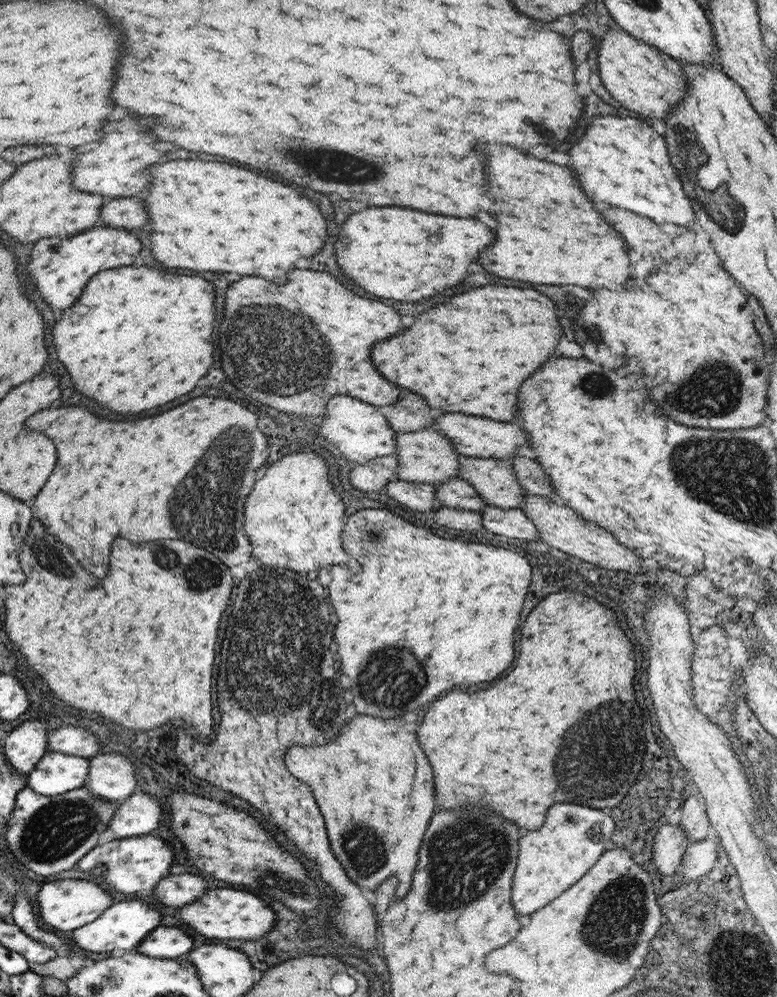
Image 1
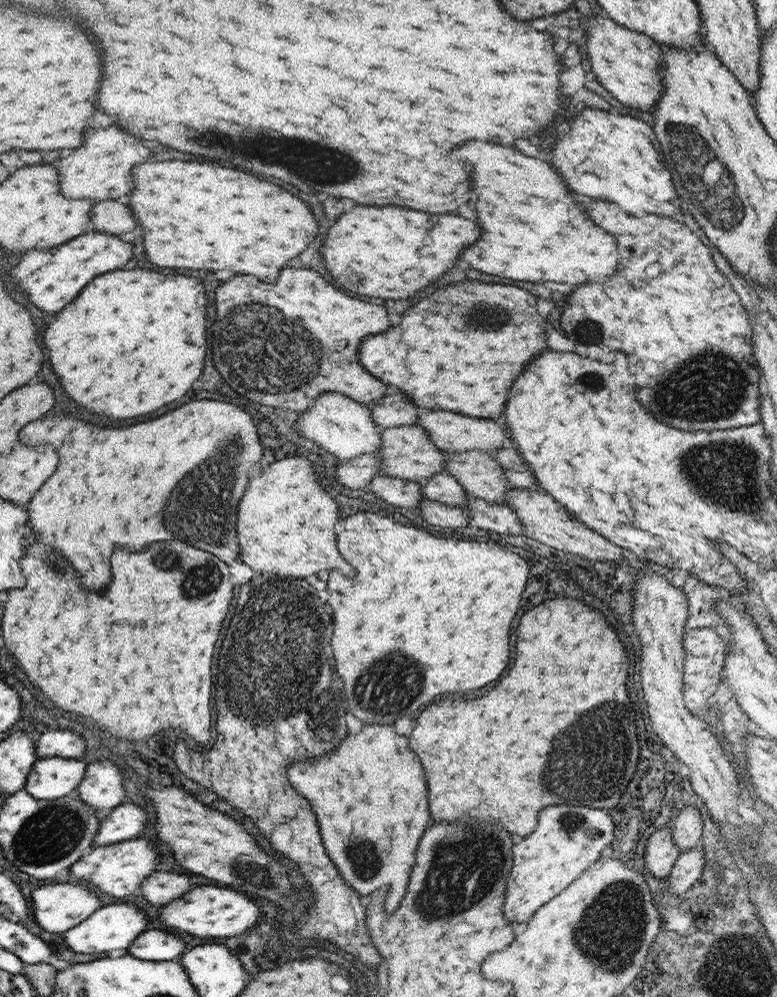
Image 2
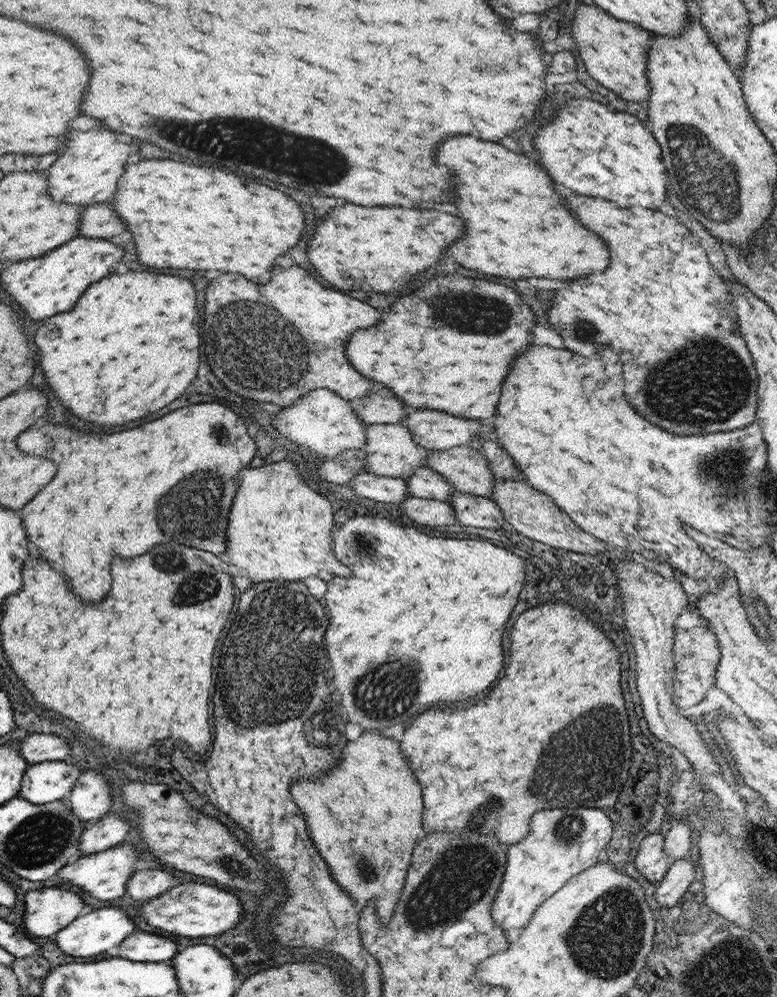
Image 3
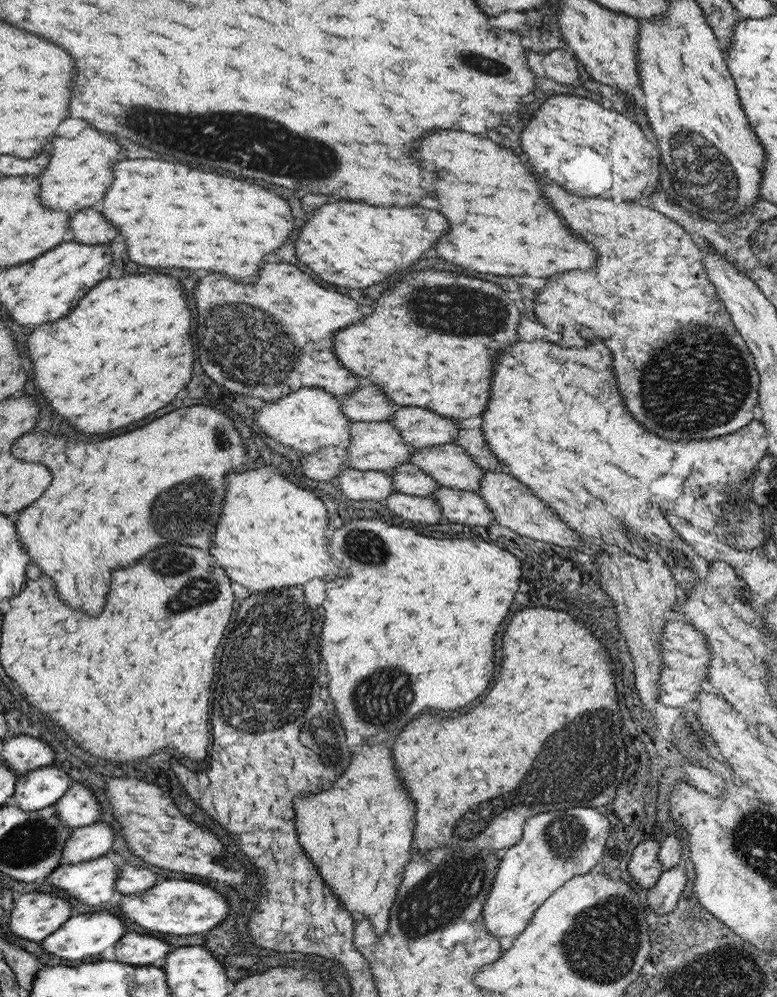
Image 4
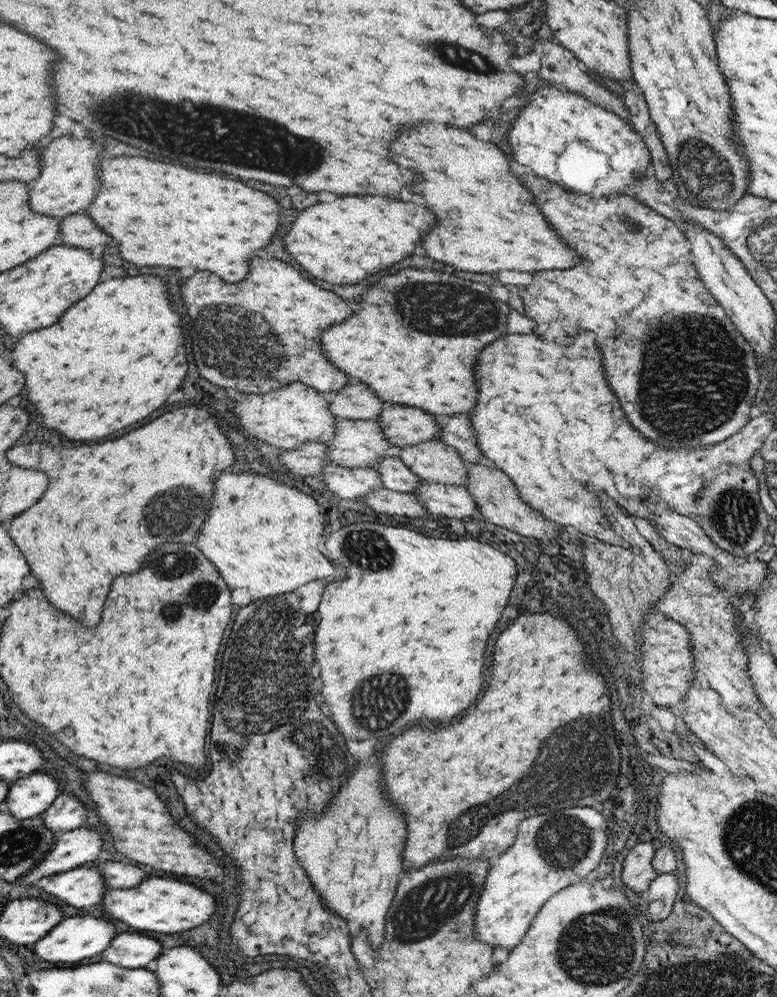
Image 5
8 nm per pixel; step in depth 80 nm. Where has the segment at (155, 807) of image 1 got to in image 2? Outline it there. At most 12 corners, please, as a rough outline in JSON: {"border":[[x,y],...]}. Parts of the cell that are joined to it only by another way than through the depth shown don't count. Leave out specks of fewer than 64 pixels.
{"border":[[126,802],[107,812],[93,840],[101,847],[138,837],[148,810]]}

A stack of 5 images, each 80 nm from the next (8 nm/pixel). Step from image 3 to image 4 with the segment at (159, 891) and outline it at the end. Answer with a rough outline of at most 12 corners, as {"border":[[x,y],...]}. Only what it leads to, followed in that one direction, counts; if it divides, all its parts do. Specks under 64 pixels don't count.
{"border":[[118,868],[117,895],[138,895],[158,885],[160,874]]}

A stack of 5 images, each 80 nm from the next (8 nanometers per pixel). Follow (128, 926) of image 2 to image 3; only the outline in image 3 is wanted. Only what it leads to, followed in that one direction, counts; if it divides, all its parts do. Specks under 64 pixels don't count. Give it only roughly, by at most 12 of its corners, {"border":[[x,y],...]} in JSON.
{"border":[[120,908],[90,910],[54,935],[70,956],[98,956],[136,932]]}

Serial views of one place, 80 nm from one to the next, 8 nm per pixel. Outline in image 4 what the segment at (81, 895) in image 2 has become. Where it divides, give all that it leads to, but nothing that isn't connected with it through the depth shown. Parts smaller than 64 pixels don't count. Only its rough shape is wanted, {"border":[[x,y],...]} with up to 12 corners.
{"border":[[44,891],[14,900],[8,932],[40,943],[77,913]]}

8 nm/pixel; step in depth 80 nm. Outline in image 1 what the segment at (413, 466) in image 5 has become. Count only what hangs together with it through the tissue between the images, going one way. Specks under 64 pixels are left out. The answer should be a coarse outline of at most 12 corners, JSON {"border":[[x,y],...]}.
{"border":[[459,456],[460,478],[487,504],[522,509],[510,460]]}

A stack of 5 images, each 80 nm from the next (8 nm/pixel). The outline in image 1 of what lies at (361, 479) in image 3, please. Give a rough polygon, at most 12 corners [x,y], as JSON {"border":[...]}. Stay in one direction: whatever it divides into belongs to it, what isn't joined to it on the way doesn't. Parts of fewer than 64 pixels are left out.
{"border":[[389,482],[382,492],[418,512],[442,507],[433,484]]}

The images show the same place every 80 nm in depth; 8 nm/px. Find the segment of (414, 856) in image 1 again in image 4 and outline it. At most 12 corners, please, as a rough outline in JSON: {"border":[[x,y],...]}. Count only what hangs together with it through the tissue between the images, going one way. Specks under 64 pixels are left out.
{"border":[[392,748],[294,798],[301,847],[384,937],[416,806]]}

